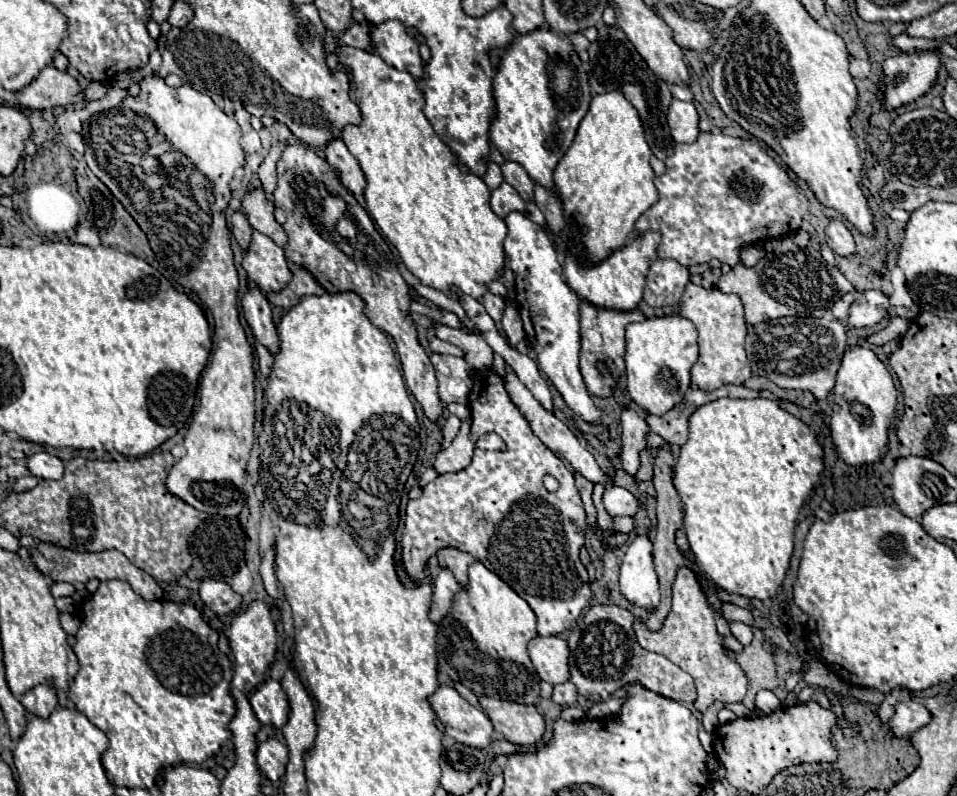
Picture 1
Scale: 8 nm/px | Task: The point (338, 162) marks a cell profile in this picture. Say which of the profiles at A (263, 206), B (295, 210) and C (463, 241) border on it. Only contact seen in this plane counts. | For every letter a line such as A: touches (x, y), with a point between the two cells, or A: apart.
A: apart
B: touches (339, 178)
C: touches (359, 167)

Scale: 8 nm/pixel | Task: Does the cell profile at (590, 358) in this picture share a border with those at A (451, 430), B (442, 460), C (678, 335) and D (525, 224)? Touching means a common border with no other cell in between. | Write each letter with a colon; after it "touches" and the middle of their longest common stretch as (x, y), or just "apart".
A: apart
B: apart
C: touches (625, 342)
D: touches (580, 349)

